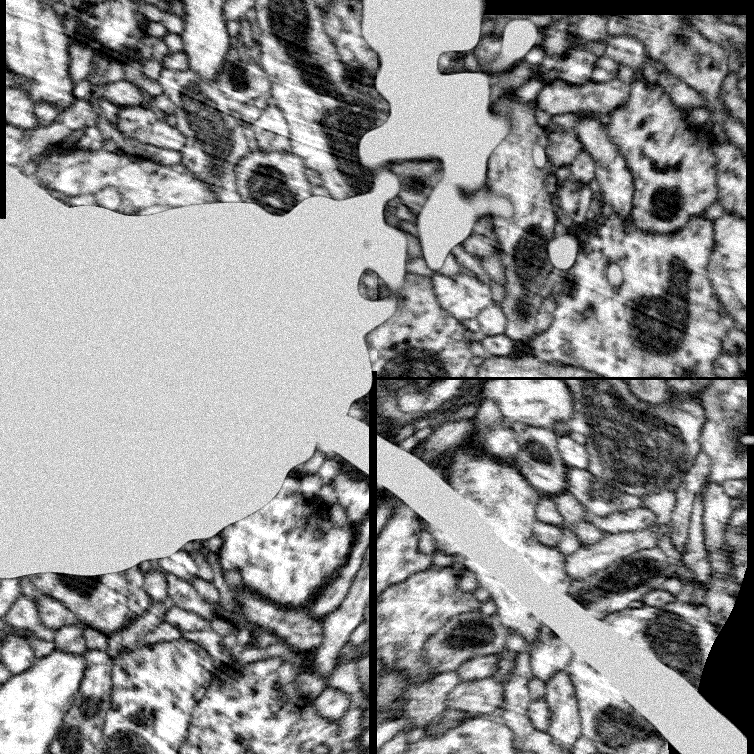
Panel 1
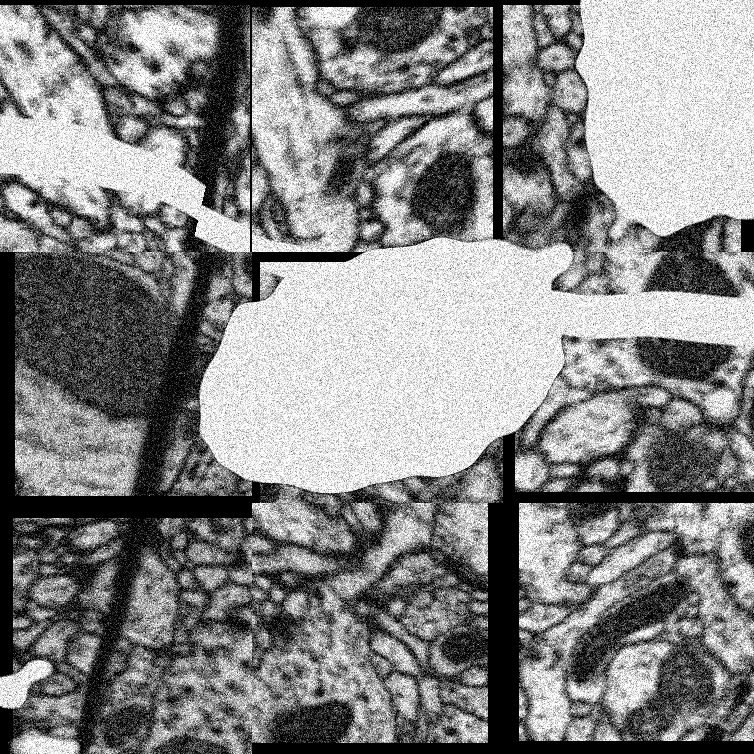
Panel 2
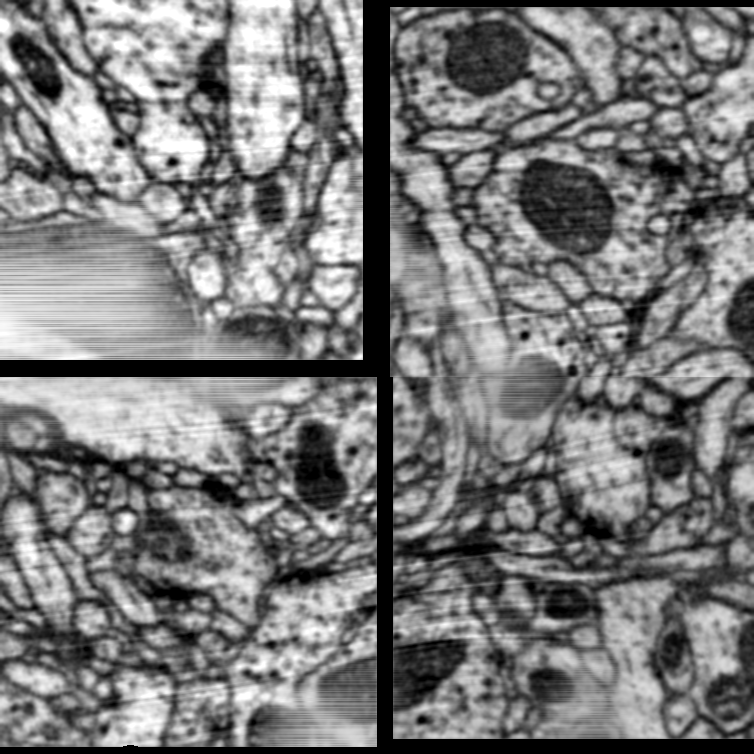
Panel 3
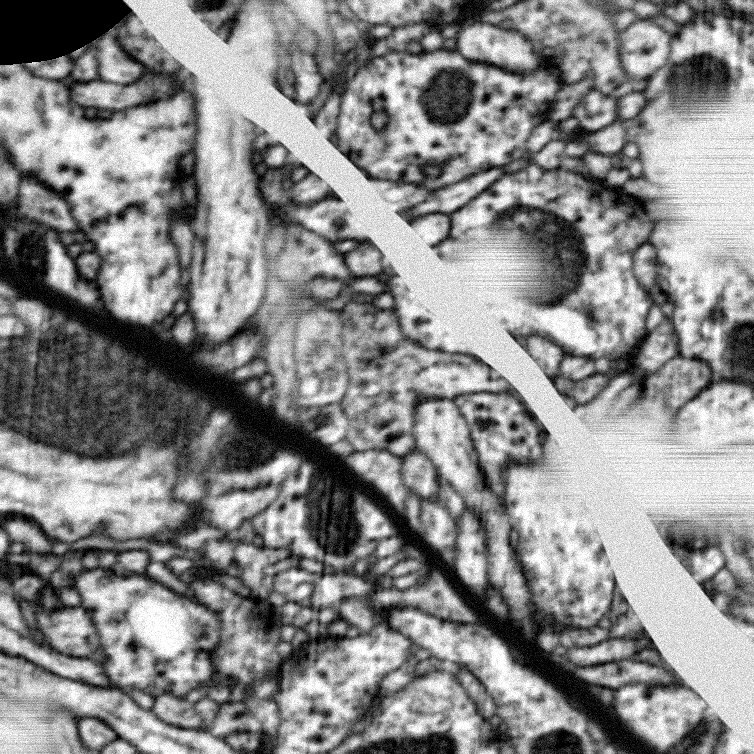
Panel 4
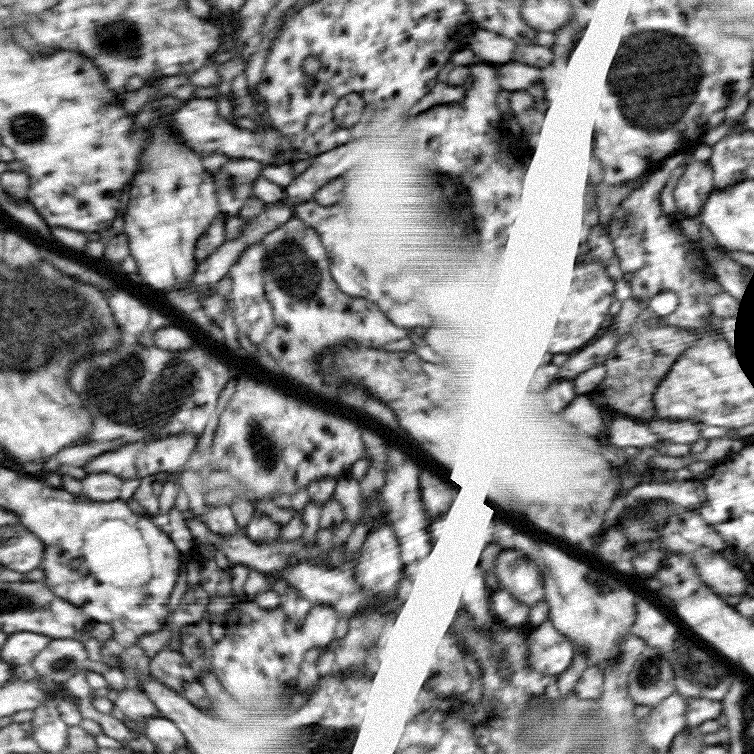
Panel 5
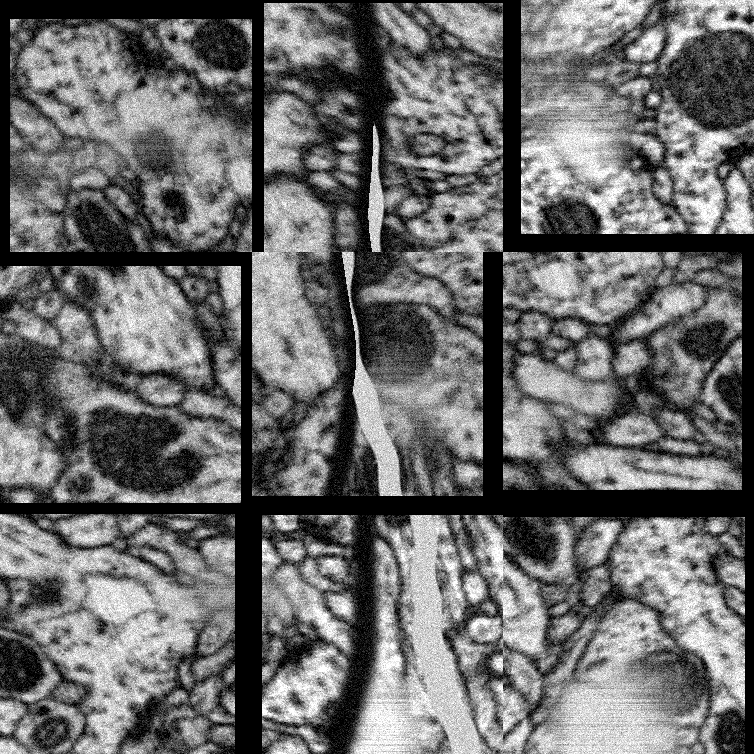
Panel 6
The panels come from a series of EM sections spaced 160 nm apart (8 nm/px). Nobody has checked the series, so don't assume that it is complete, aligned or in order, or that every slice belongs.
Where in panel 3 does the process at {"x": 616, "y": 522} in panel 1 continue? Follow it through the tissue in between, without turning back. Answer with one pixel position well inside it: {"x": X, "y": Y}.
{"x": 685, "y": 526}

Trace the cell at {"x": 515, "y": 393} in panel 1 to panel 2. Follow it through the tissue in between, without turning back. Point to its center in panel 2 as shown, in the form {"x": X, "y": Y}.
{"x": 595, "y": 431}

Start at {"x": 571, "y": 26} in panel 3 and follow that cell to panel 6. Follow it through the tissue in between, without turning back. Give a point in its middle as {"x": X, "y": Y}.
{"x": 494, "y": 34}

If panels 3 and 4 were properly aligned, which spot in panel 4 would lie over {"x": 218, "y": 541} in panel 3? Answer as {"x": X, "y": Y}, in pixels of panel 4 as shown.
{"x": 221, "y": 618}

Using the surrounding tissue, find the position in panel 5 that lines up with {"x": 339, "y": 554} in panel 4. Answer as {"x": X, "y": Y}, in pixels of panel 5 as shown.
{"x": 269, "y": 490}

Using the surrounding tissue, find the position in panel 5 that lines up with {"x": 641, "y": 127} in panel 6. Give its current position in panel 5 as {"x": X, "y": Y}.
{"x": 527, "y": 114}

